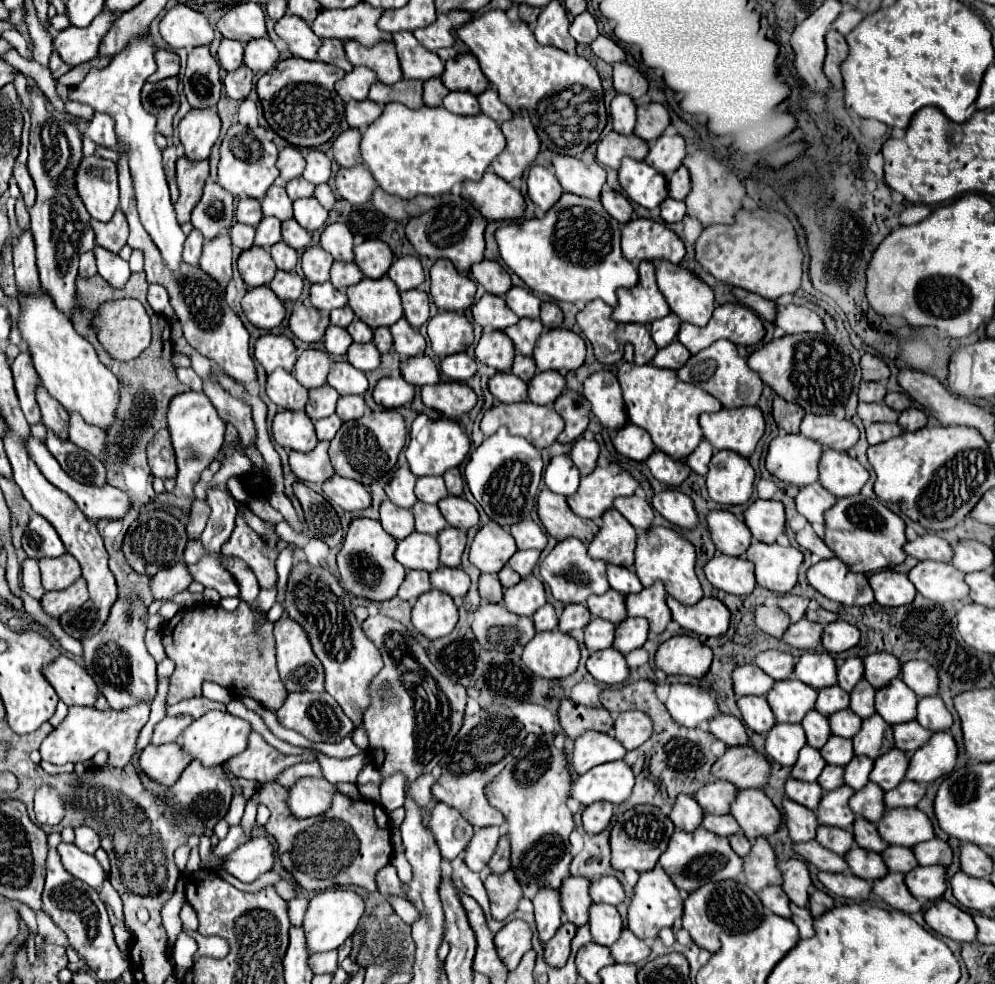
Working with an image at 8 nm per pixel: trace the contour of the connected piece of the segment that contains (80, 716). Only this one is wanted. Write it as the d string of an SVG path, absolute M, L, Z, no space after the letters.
M146 700L124 708L124 710L106 710L100 712L96 708L76 708L72 706L68 710L68 716L44 738L40 746L42 760L52 764L66 764L66 762L86 762L90 760L98 750L106 750L110 754L108 764L110 766L128 766L136 758L136 742L142 726L148 722L150 706Z

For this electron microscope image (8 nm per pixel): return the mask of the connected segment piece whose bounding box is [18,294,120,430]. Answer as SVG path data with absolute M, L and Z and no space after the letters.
M46 294L30 298L22 296L20 302L22 312L18 326L44 388L64 406L66 412L76 412L88 424L108 430L116 420L116 408L120 402L118 378L98 360L92 344L76 334L72 322L52 304Z

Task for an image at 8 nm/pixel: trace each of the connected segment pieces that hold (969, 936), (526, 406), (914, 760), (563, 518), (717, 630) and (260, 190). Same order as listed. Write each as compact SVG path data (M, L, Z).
M936 900L924 914L928 926L936 930L938 934L952 938L956 942L974 942L978 934L978 926L974 918L960 910L958 906L946 902L946 900Z
M518 402L498 404L482 416L480 430L484 436L492 436L500 426L506 426L512 434L526 438L532 446L542 450L556 442L558 434L564 430L564 420L552 406Z
M936 732L924 748L918 748L910 756L910 766L906 772L906 780L914 780L920 784L930 784L942 776L948 776L958 758L958 746L950 732Z
M544 488L538 496L538 516L546 532L556 540L564 540L572 536L588 544L598 532L596 522L576 516L568 506L566 496L554 494L548 488Z
M672 596L666 598L672 618L690 632L702 636L722 636L730 626L730 610L718 598L702 598L694 606L684 606Z
M236 124L228 130L228 134L222 140L220 146L220 164L218 164L218 184L226 188L232 196L238 198L256 198L262 200L266 190L272 186L272 182L278 178L276 168L278 150L276 146L266 138L264 128L250 130L242 124Z

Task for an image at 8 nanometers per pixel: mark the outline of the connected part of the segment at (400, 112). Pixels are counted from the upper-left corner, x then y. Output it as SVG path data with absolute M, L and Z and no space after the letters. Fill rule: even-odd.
M400 102L386 104L382 116L366 128L360 142L362 158L380 188L406 200L418 194L438 196L450 192L456 182L482 180L484 170L504 146L506 140L502 130L484 114L466 118L442 106L410 110Z

